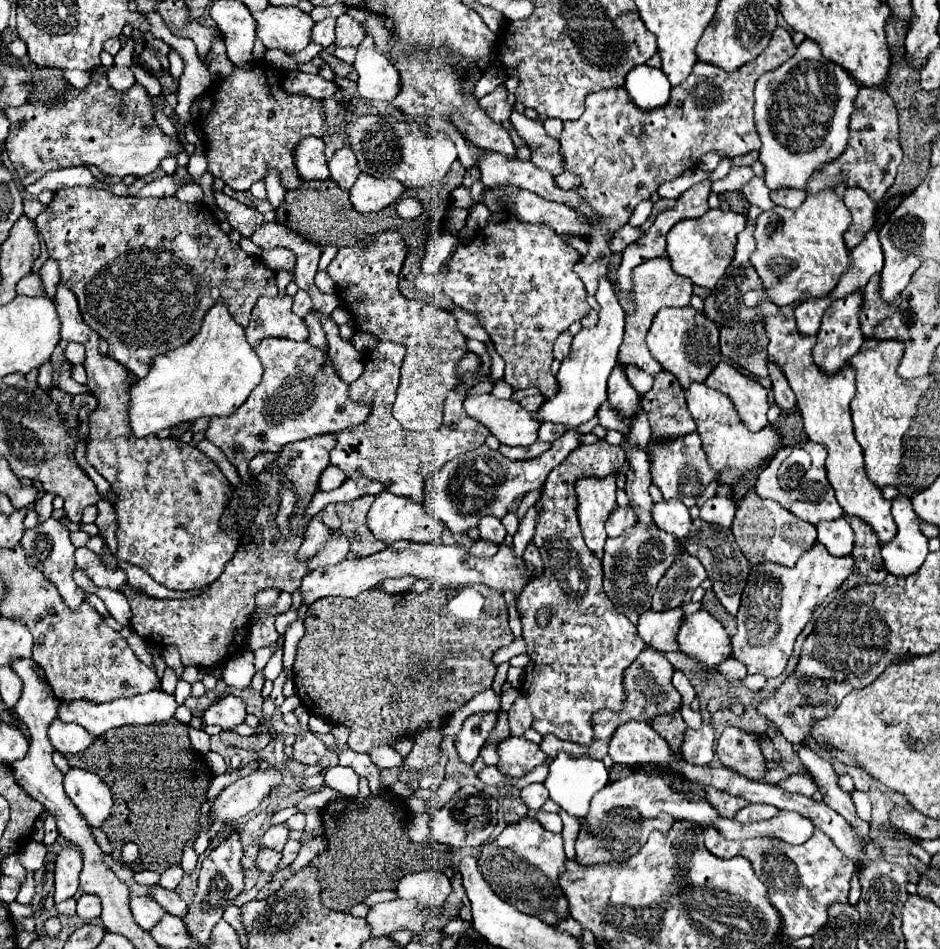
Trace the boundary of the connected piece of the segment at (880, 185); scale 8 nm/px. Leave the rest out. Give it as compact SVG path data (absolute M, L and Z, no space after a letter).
M860 87L854 99L854 113L850 119L850 139L846 151L814 171L804 187L806 193L820 193L826 189L836 189L838 183L846 187L864 189L872 201L880 201L884 193L896 179L896 169L902 163L902 149L898 143L898 111L894 101L886 91L876 87Z

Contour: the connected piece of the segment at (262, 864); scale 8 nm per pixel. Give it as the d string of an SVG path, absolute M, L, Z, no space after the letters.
M260 849L256 859L254 859L254 865L264 871L264 873L274 873L278 869L278 861L282 859L280 853L272 851L272 849Z

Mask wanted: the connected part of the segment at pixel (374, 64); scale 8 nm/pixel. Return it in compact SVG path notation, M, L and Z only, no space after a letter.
M358 49L356 61L352 65L358 73L358 91L364 99L392 101L398 95L398 69L374 49Z

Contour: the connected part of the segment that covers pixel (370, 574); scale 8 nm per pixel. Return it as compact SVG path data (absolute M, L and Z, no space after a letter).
M412 543L406 551L392 551L384 549L376 555L368 555L362 559L344 559L336 565L326 565L322 569L316 569L308 573L302 579L302 603L312 605L318 599L340 595L340 597L358 597L362 591L372 589L376 583L388 579L388 577L402 577L402 575L414 575L418 579L428 579L432 585L444 585L444 587L460 587L460 585L472 585L472 583L484 583L500 593L512 591L520 593L522 587L532 579L532 567L526 565L522 559L514 557L514 551L502 545L498 553L490 559L478 559L470 557L462 547L458 545L438 545L438 543Z

